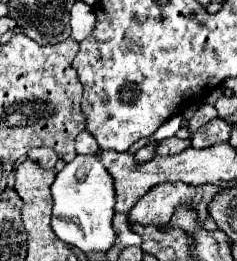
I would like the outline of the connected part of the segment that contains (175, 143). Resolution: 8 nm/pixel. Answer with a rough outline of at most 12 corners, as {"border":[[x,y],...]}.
{"border":[[166,138],[158,142],[156,154],[180,154],[190,140]]}

